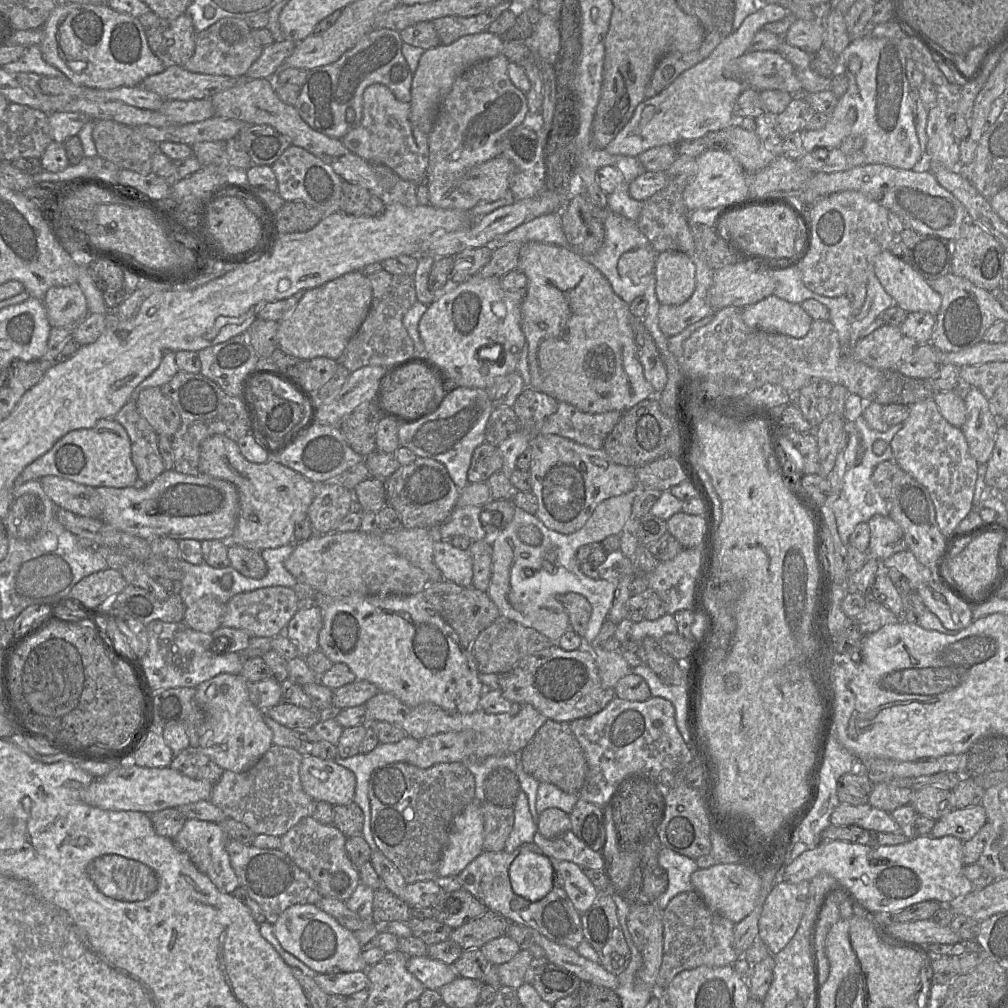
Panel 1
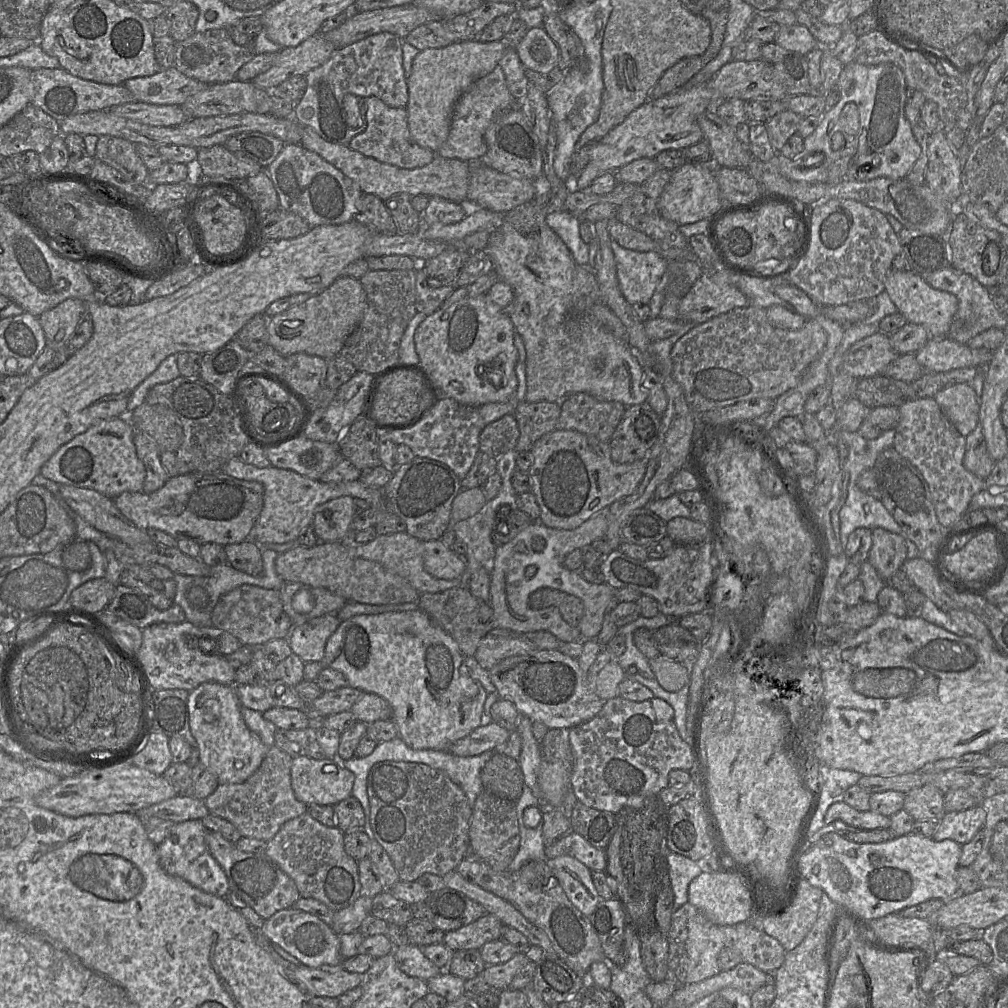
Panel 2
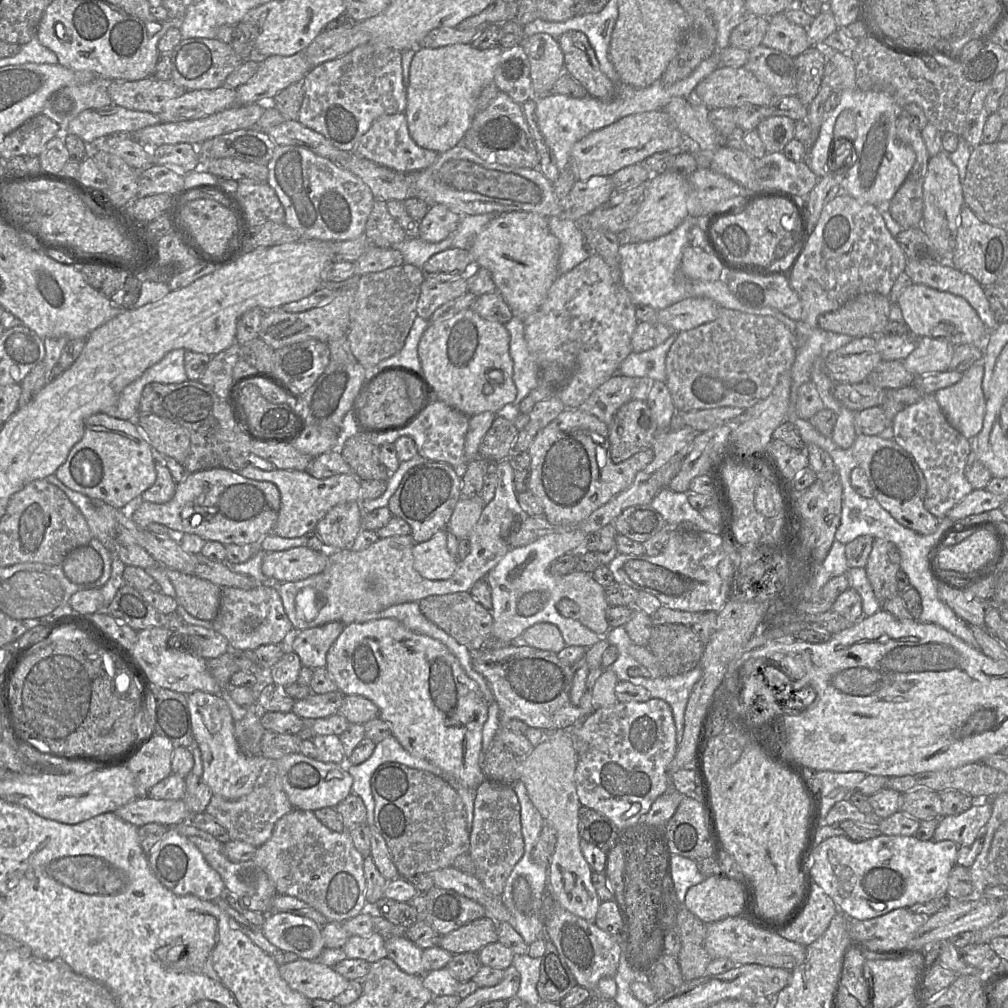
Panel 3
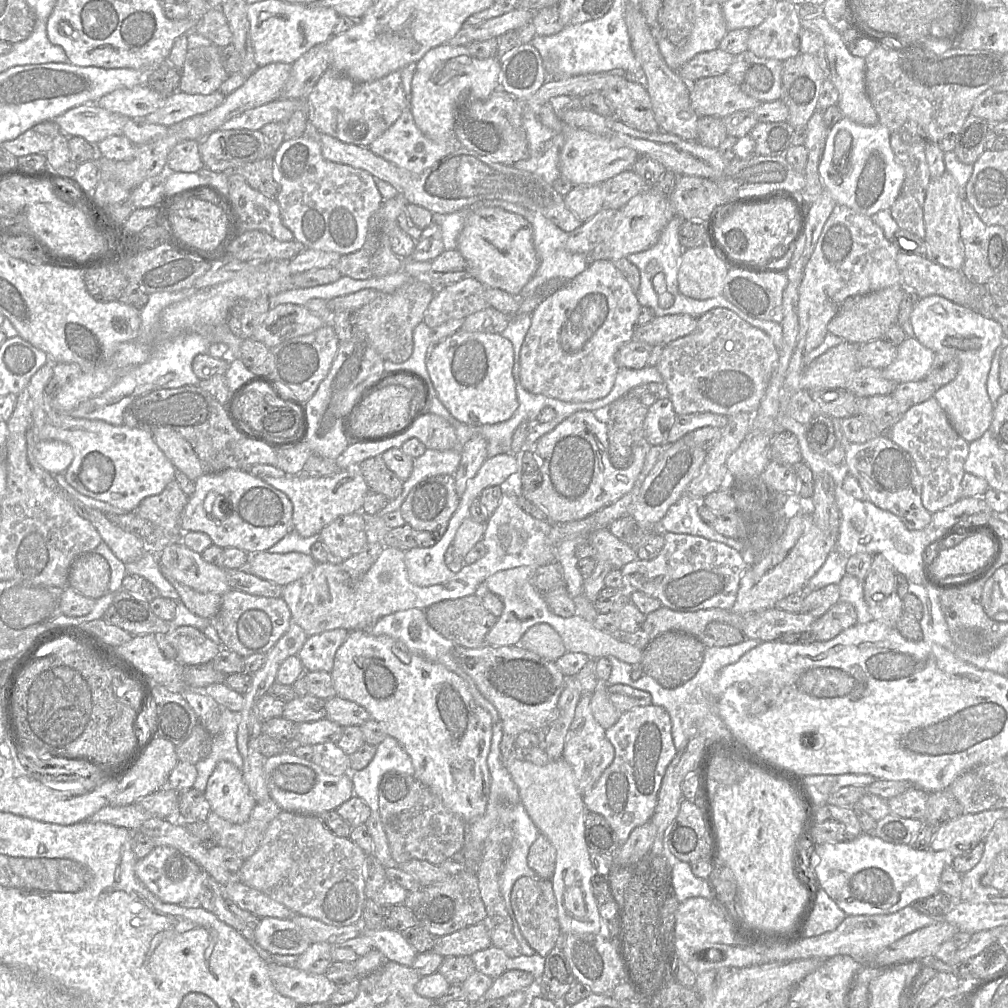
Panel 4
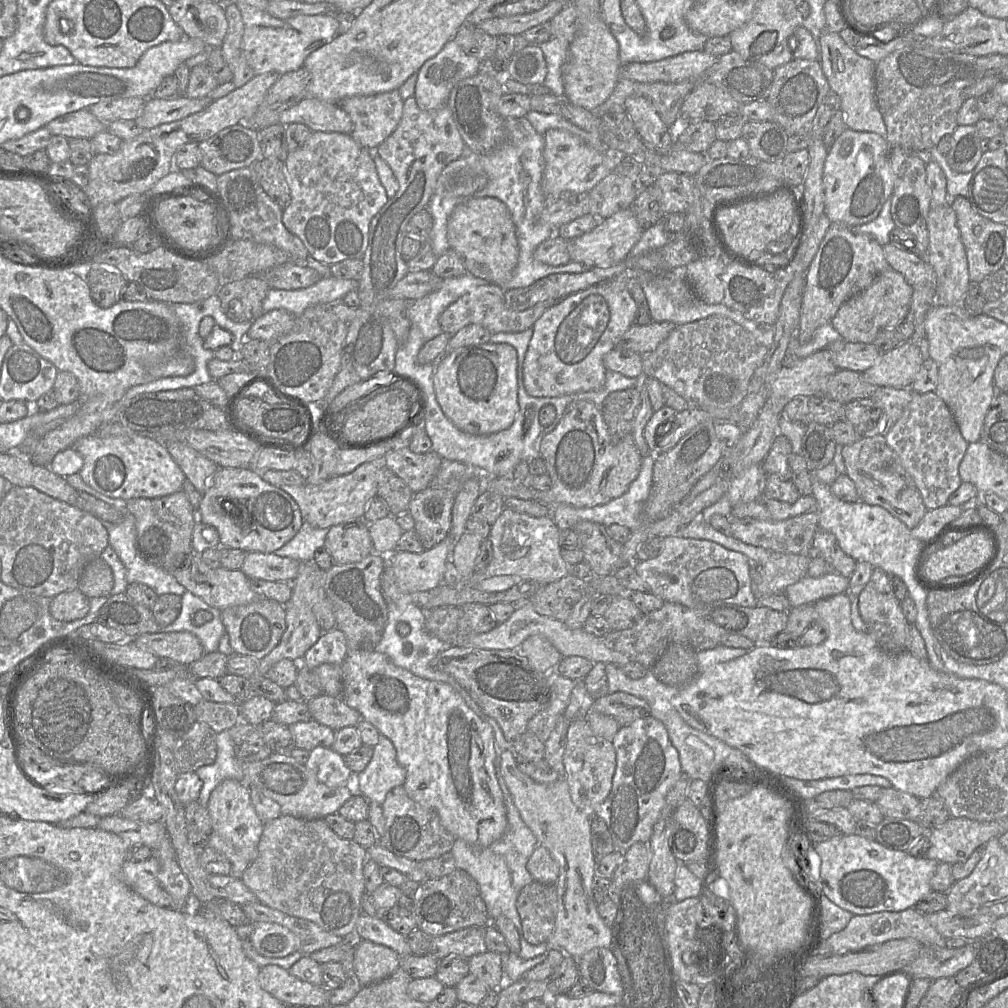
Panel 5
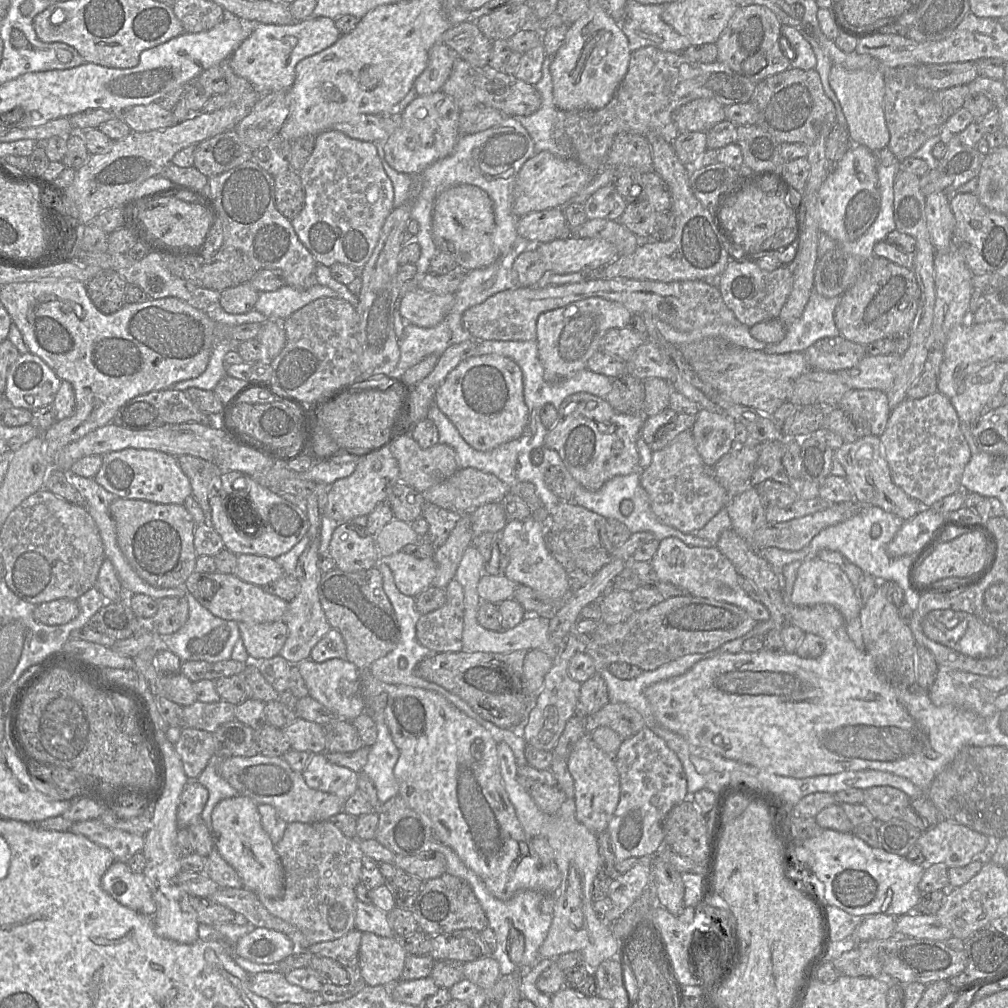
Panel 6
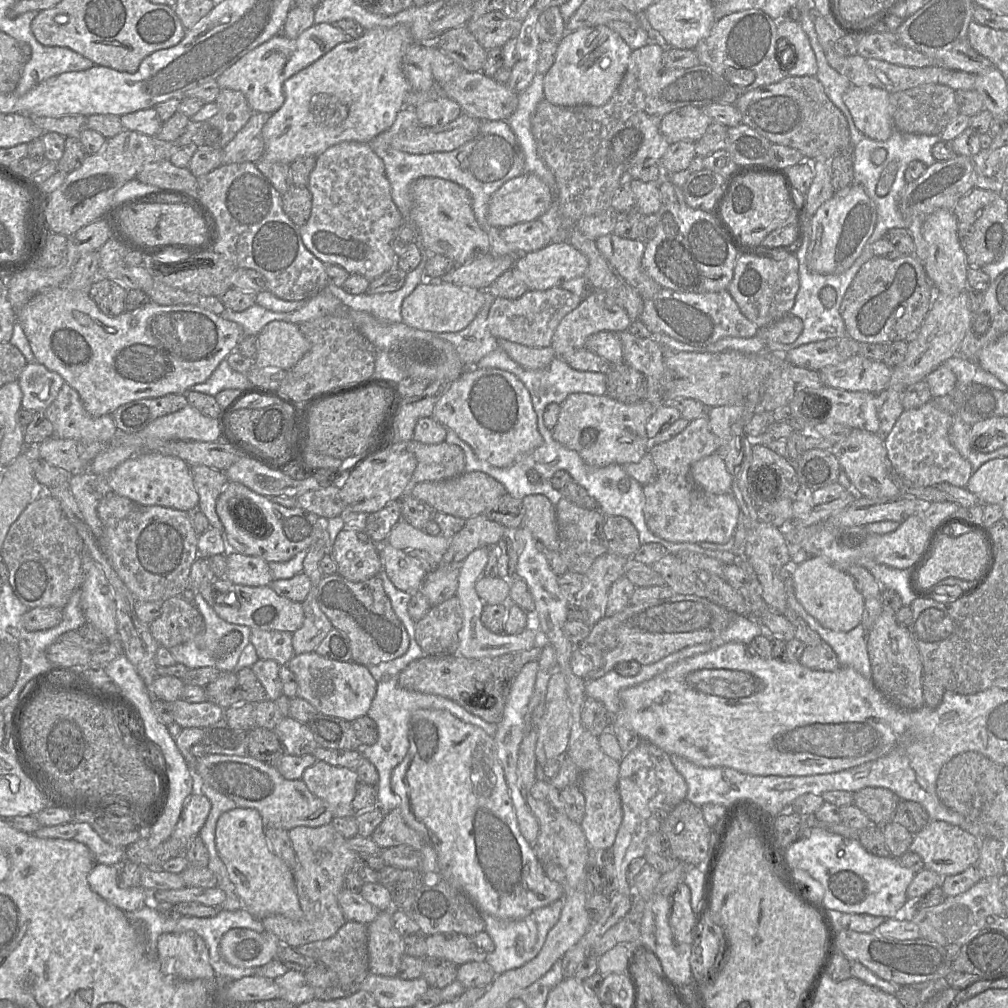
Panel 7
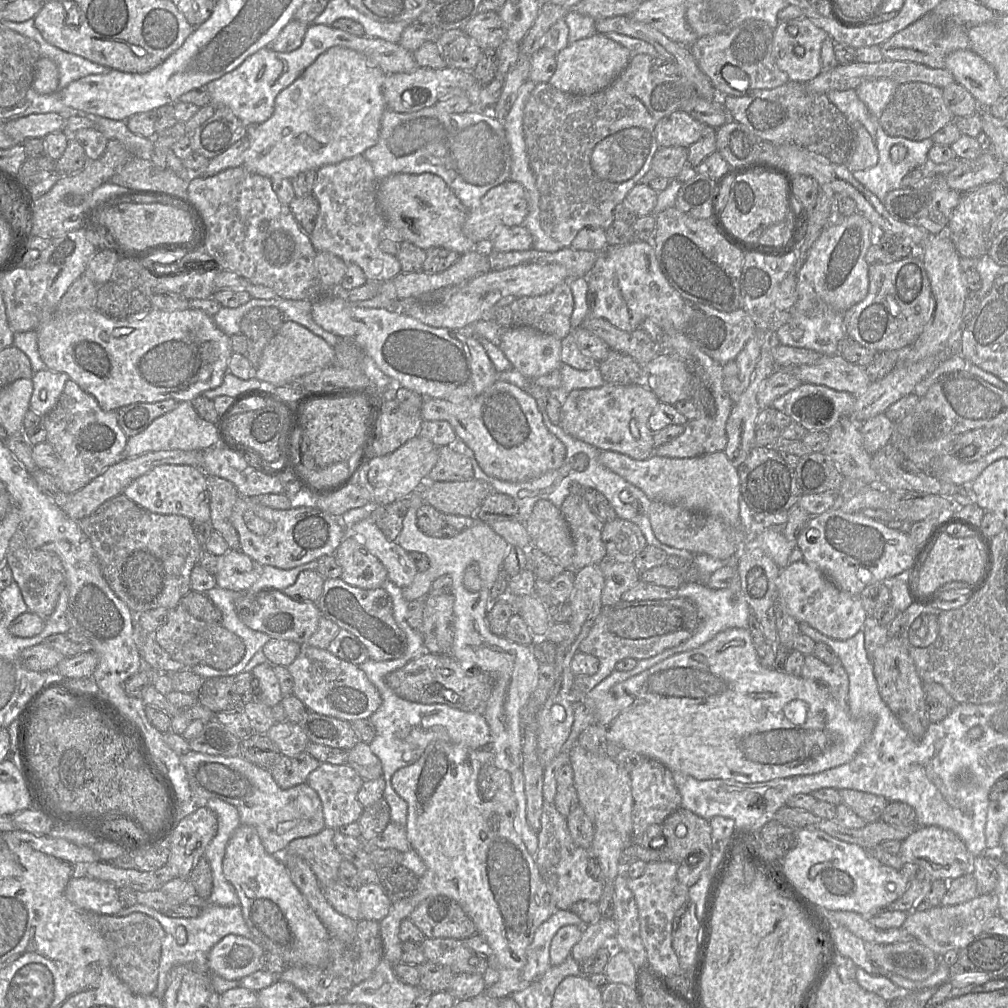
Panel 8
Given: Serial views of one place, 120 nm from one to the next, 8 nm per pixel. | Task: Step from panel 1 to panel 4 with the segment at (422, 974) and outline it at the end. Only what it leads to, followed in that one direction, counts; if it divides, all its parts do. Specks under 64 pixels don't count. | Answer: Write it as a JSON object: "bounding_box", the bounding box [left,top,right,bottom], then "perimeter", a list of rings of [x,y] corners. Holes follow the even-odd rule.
{"bounding_box":[362,927,418,967],"perimeter":[[[387,927],[379,930],[364,928],[362,934],[371,940],[373,949],[380,951],[388,961],[411,967],[418,954],[401,932]]]}

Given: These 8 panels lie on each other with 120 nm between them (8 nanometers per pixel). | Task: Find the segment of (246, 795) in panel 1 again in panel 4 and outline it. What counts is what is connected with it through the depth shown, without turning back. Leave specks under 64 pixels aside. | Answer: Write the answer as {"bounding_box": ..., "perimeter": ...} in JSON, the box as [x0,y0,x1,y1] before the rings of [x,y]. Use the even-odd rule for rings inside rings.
{"bounding_box":[207,800,282,860],"perimeter":[[[273,800],[257,803],[249,819],[241,824],[231,823],[214,812],[207,817],[217,845],[227,847],[243,860],[250,858],[259,848],[269,823],[282,809]]]}

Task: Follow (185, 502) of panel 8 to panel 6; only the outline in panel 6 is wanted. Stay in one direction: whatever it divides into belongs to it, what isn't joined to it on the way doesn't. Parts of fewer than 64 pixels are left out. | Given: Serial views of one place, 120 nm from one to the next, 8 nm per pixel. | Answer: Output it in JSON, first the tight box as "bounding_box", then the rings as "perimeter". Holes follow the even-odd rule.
{"bounding_box":[94,448,192,504],"perimeter":[[[126,448],[106,453],[102,458],[101,468],[94,479],[104,489],[119,498],[147,500],[160,504],[184,504],[185,499],[192,495],[190,481],[180,468],[177,458],[172,455],[152,449]]]}

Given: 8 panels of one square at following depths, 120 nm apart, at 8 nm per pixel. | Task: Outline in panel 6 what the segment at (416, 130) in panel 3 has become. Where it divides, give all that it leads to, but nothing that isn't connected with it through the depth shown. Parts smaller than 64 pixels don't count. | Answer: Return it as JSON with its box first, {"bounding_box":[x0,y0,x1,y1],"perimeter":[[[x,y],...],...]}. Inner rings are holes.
{"bounding_box":[413,42,458,96],"perimeter":[[[437,42],[430,48],[428,57],[429,61],[426,68],[416,78],[413,85],[418,96],[426,96],[441,91],[458,56],[450,47]]]}

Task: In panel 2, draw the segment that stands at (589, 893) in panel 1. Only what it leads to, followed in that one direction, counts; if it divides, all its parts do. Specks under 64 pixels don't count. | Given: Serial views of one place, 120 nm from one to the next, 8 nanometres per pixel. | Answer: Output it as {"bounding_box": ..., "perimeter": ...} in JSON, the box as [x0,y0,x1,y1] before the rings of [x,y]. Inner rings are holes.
{"bounding_box":[546,855,602,917],"perimeter":[[[563,855],[546,860],[570,902],[586,917],[602,900],[592,881],[591,870],[574,857]]]}

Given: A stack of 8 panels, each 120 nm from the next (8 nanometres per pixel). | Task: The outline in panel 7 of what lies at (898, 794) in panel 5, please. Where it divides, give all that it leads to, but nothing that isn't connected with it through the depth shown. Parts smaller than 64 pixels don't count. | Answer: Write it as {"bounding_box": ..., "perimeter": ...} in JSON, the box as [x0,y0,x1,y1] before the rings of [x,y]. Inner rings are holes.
{"bounding_box":[853,787,900,826],"perimeter":[[[866,787],[854,793],[853,804],[862,810],[872,824],[883,826],[890,822],[900,798],[891,790]]]}

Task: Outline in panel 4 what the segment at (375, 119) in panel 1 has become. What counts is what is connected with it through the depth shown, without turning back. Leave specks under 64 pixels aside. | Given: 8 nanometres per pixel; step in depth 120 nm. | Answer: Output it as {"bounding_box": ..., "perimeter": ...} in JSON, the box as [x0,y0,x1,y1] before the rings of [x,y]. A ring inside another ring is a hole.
{"bounding_box":[369,107,458,173],"perimeter":[[[410,107],[380,137],[374,140],[369,149],[394,165],[412,173],[421,173],[436,162],[451,154],[458,147],[458,140],[436,142],[426,137],[416,126]]]}

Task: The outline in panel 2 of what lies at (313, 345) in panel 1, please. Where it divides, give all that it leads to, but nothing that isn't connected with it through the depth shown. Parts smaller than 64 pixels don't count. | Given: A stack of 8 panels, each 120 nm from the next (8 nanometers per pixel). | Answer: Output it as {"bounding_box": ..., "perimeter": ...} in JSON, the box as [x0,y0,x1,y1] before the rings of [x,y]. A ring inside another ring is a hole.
{"bounding_box":[267,276,366,360],"perimeter":[[[341,276],[316,296],[267,317],[268,344],[284,357],[302,352],[328,360],[340,354],[346,339],[361,322],[366,307],[366,293],[360,280]]]}

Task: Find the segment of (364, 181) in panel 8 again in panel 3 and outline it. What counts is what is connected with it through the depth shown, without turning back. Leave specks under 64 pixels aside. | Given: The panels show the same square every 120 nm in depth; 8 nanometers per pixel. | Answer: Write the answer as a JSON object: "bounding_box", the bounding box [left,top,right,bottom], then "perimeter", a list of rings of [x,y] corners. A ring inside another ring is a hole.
{"bounding_box":[267,145,375,241],"perimeter":[[[292,145],[277,146],[267,168],[267,183],[284,208],[287,226],[309,239],[347,241],[364,236],[375,197],[358,176],[305,147]]]}

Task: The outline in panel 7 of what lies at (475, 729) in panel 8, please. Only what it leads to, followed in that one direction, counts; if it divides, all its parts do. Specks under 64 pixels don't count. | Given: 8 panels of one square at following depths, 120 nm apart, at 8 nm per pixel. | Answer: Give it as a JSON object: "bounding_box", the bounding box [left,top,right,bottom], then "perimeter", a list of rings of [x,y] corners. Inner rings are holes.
{"bounding_box":[361,569,497,814],"perimeter":[[[384,569],[380,571],[378,576],[382,580],[384,590],[390,598],[391,605],[395,614],[404,625],[409,636],[409,648],[403,656],[387,662],[381,662],[378,665],[367,666],[370,674],[377,682],[376,694],[371,703],[371,707],[367,713],[367,716],[369,716],[377,724],[378,740],[372,746],[363,747],[361,749],[361,752],[363,757],[368,759],[377,769],[379,775],[379,781],[376,786],[378,800],[377,806],[384,812],[384,814],[387,814],[396,808],[400,808],[401,806],[400,797],[396,795],[391,789],[391,775],[394,768],[403,761],[408,752],[408,724],[412,714],[415,711],[419,709],[447,710],[460,720],[481,727],[491,737],[494,737],[496,734],[497,724],[484,721],[480,717],[468,712],[458,703],[443,696],[414,692],[400,687],[398,684],[398,676],[400,672],[411,662],[418,660],[426,655],[416,641],[416,622],[410,617],[408,613],[408,604],[412,598],[412,593],[404,592],[396,588],[389,579]],[[384,674],[388,674],[390,676],[390,679],[384,681]]]}

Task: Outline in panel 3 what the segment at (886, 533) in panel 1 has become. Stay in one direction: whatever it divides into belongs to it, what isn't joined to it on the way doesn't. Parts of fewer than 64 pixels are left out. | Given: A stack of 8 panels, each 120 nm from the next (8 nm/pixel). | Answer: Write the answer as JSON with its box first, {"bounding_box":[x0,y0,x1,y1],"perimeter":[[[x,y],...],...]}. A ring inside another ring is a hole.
{"bounding_box":[866,538,901,602],"perimeter":[[[874,538],[866,564],[866,573],[878,601],[883,602],[901,594],[897,589],[897,573],[901,570],[898,548],[890,541]]]}

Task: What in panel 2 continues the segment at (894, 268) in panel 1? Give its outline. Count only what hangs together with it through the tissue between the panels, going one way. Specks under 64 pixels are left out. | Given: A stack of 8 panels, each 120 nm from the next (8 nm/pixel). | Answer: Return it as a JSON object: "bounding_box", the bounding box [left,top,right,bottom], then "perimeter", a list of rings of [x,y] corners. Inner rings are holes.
{"bounding_box":[885,268,958,339],"perimeter":[[[892,268],[885,278],[885,291],[908,322],[923,326],[933,339],[948,335],[952,319],[958,308],[957,297],[949,292],[931,287],[918,274],[912,271],[896,271]]]}

